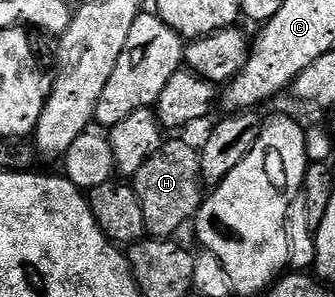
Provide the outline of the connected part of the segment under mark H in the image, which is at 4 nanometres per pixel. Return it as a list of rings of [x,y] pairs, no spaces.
[[[179,137],[168,138],[137,169],[133,186],[137,201],[141,201],[141,213],[145,215],[146,234],[153,239],[171,239],[183,226],[190,224],[199,213],[205,198],[205,184],[199,173],[200,152]]]

